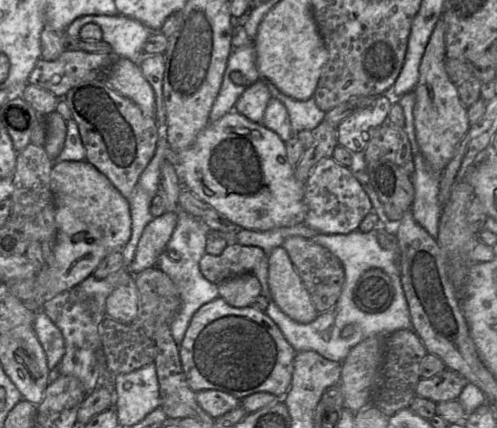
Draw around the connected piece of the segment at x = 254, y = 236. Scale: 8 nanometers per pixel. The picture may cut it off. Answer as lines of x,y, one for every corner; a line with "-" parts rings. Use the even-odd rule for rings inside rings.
305,223
290,227
274,228
268,231
237,229
235,242
243,246
257,246
269,253
272,249
282,246
284,240
290,236
312,239
316,234
318,234
316,230

